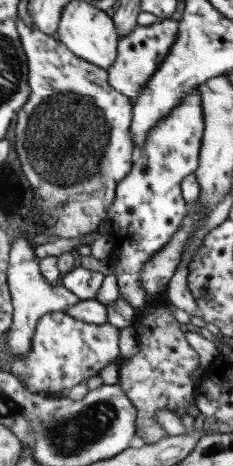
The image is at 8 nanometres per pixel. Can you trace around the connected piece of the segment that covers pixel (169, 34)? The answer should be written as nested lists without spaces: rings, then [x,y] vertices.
[[[167,19],[148,26],[137,24],[131,34],[119,38],[116,61],[108,69],[108,82],[111,89],[127,96],[134,104],[141,90],[146,88],[146,83],[151,81],[159,65],[165,60],[169,48],[177,38],[177,30],[179,30],[177,21]]]

